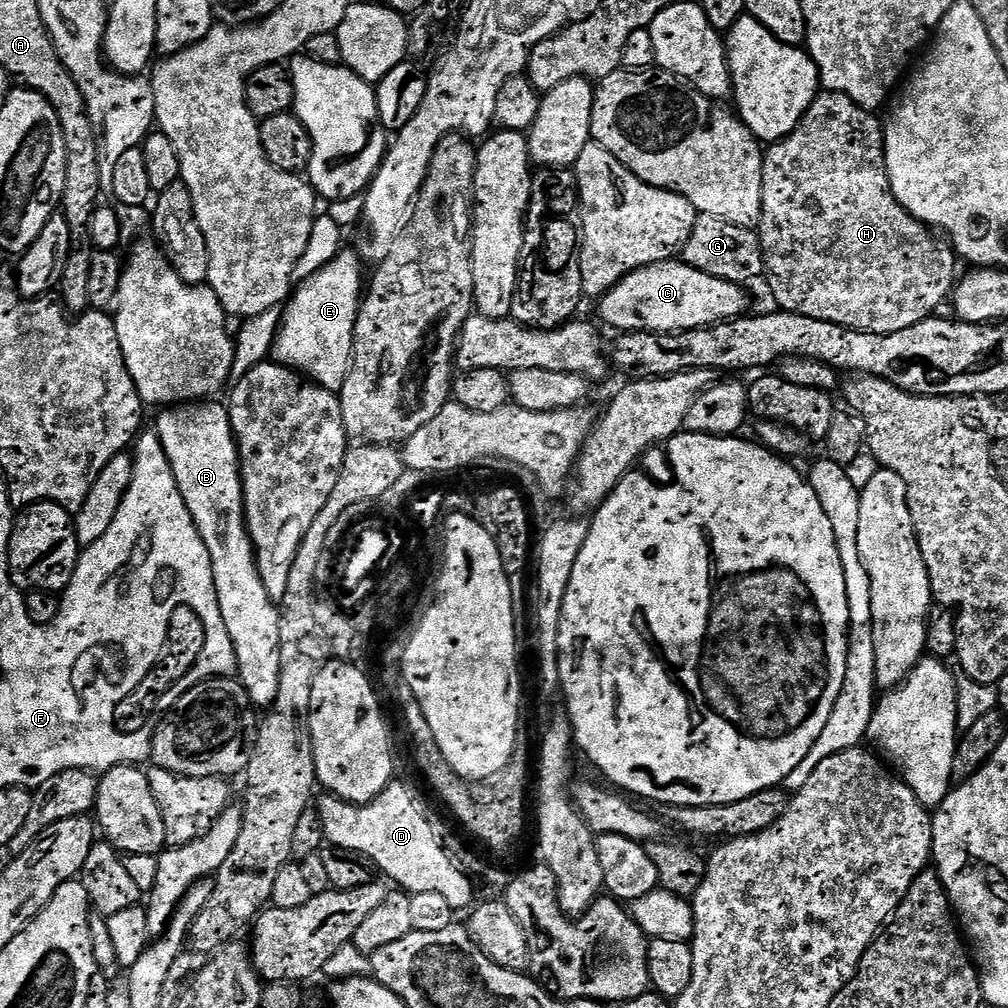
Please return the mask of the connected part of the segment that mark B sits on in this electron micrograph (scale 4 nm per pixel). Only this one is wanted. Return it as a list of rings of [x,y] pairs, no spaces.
[[[205,398],[165,407],[161,411],[164,413],[156,420],[154,431],[170,462],[170,470],[178,482],[178,490],[186,502],[186,510],[190,510],[190,518],[194,518],[194,526],[202,542],[206,542],[206,550],[212,563],[212,587],[218,594],[222,622],[226,622],[230,642],[234,642],[239,682],[248,691],[253,705],[257,709],[267,710],[271,708],[274,698],[278,698],[280,609],[277,601],[271,600],[266,594],[266,586],[262,586],[262,578],[258,574],[256,550],[252,547],[248,528],[244,524],[244,491],[240,481],[240,455],[236,452],[236,435],[232,432],[227,407],[223,403],[215,404],[216,402],[215,399]]]

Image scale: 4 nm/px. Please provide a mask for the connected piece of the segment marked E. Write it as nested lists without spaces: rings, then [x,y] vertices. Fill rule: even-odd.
[[[341,250],[328,265],[322,266],[312,276],[299,281],[297,288],[300,289],[297,292],[295,289],[291,293],[290,299],[283,309],[284,316],[282,312],[282,319],[279,321],[275,341],[271,347],[271,355],[274,357],[275,363],[283,364],[284,367],[299,372],[313,384],[321,384],[326,390],[339,393],[352,365],[352,339],[356,319],[360,313],[362,284],[360,288],[359,254]]]

